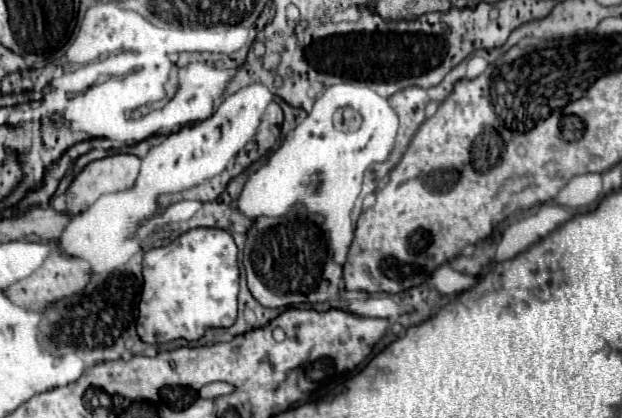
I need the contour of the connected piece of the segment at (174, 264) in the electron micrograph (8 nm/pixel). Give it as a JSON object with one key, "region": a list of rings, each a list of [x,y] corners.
{"region":[[[198,227],[182,233],[170,245],[150,249],[144,255],[144,289],[140,299],[138,335],[146,343],[174,339],[196,341],[208,327],[230,327],[236,321],[238,297],[238,249],[228,231]]]}

